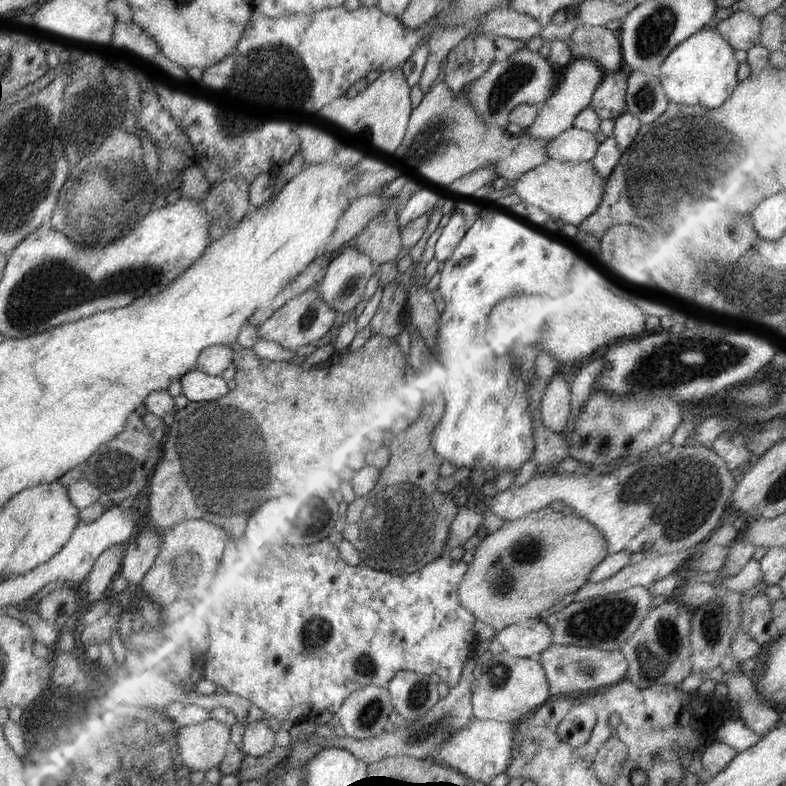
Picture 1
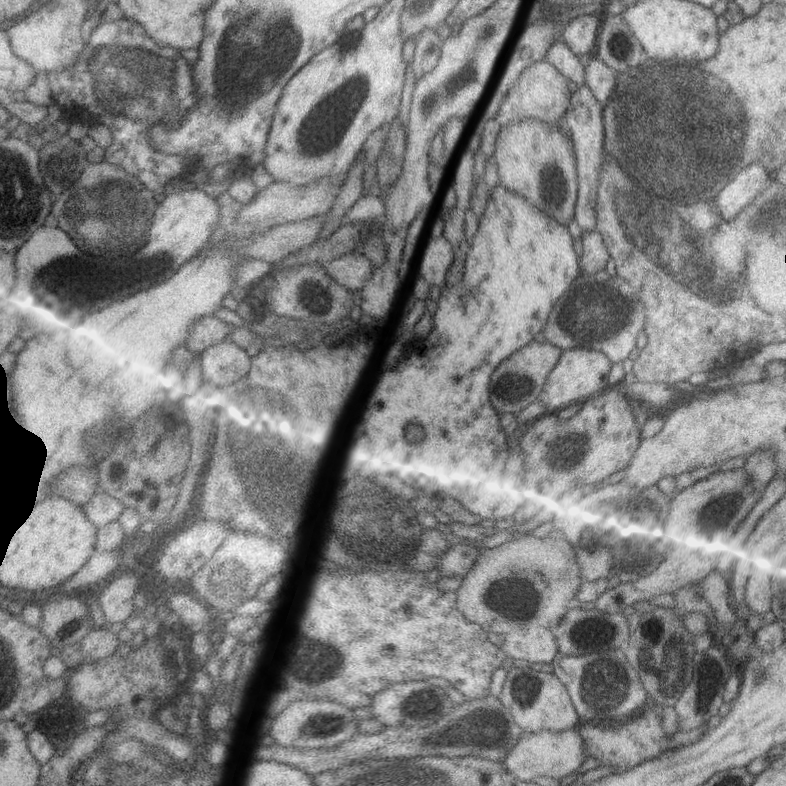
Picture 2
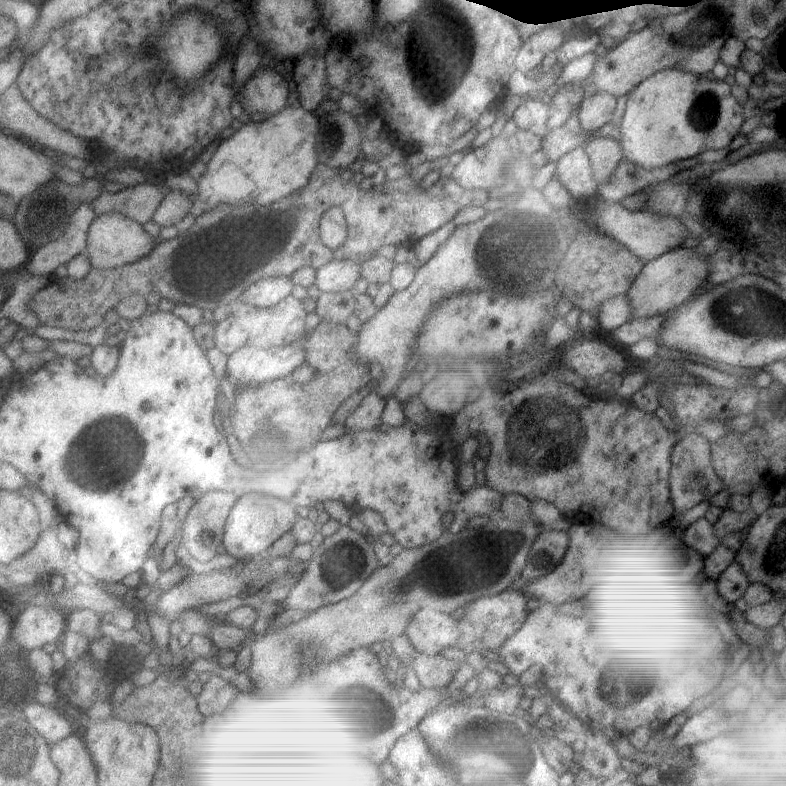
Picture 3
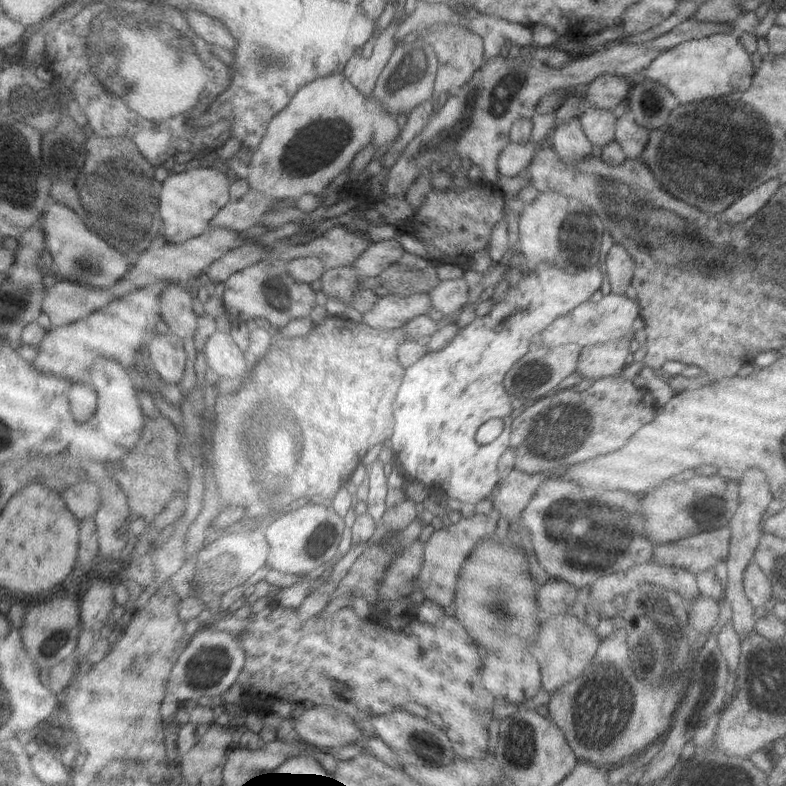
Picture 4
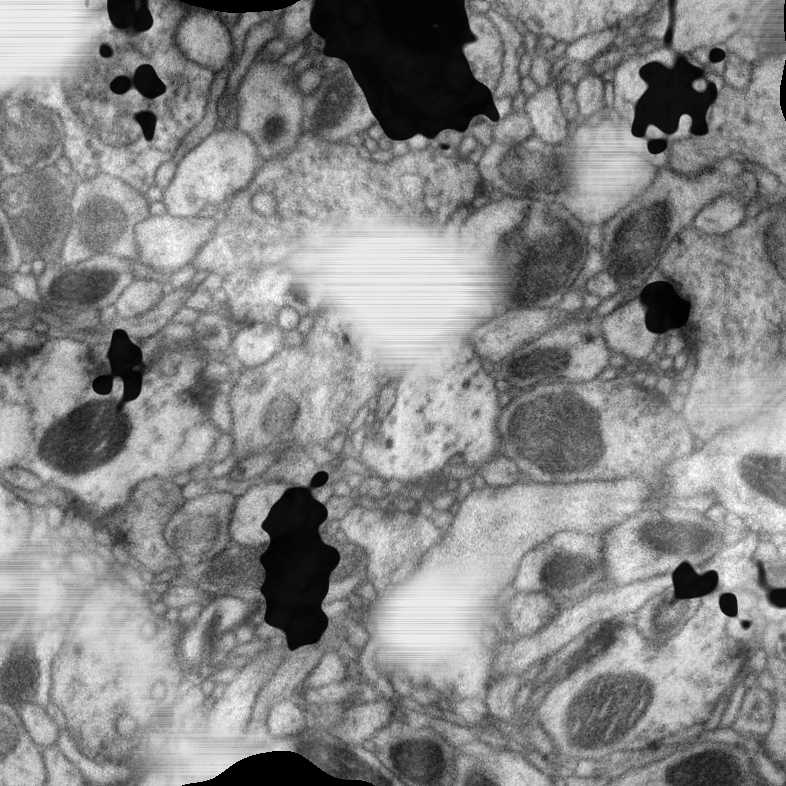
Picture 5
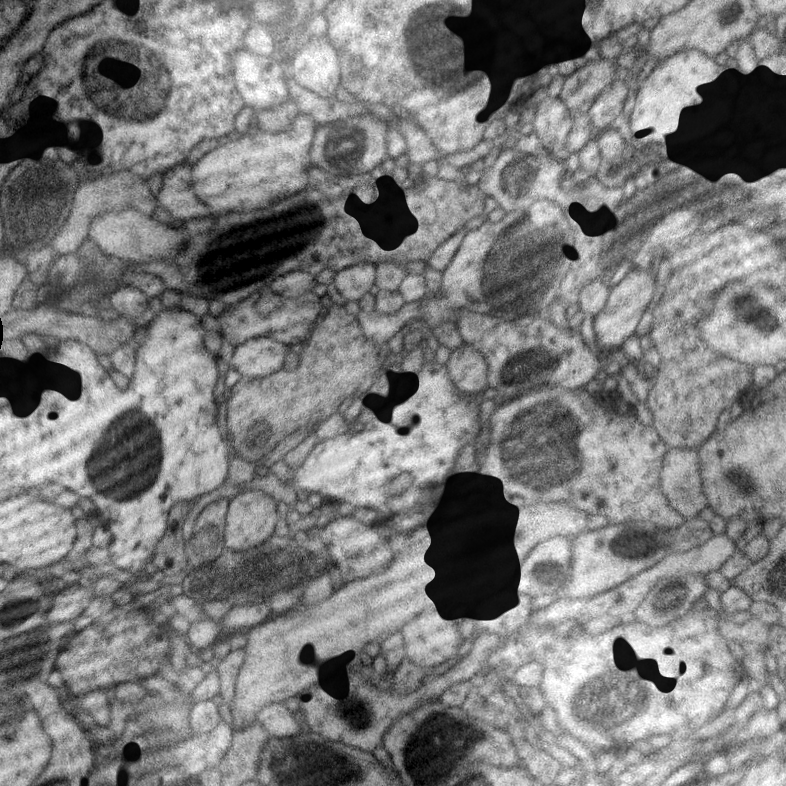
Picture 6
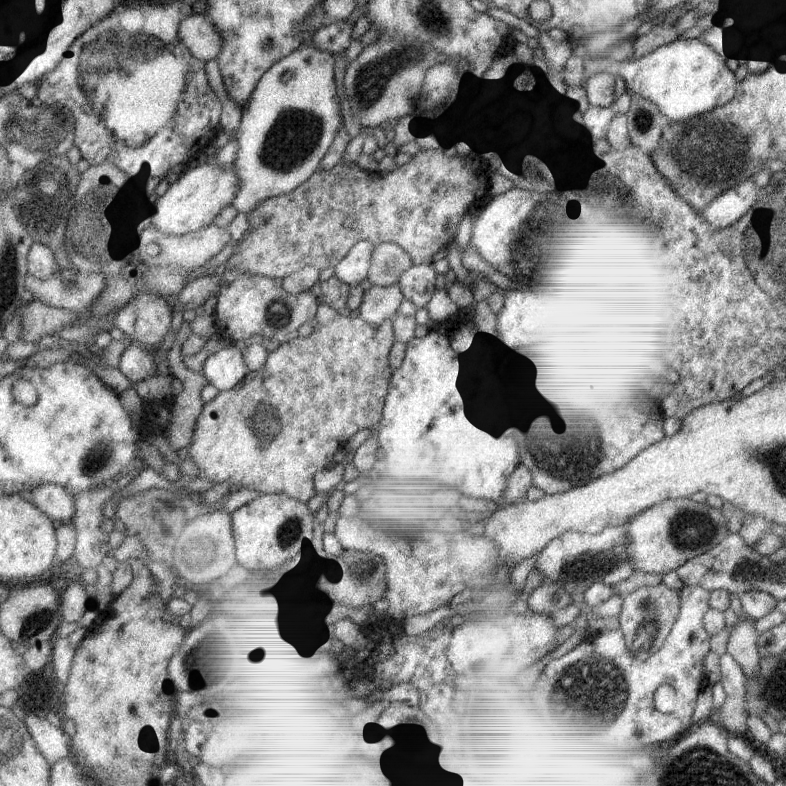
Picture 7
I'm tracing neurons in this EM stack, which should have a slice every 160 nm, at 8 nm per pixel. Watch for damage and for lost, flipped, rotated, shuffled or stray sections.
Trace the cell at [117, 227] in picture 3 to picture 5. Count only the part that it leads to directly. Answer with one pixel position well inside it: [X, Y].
[170, 243]

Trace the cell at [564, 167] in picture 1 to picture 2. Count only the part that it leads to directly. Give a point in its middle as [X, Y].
[542, 167]

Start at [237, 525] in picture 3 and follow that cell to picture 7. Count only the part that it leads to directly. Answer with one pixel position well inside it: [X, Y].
[270, 531]

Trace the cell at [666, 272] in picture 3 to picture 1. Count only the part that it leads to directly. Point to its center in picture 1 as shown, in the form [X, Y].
[594, 314]

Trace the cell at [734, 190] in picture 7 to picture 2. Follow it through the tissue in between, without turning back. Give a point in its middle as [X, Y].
[734, 198]

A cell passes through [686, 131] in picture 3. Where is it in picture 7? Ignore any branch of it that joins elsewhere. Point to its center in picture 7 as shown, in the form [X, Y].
[683, 78]

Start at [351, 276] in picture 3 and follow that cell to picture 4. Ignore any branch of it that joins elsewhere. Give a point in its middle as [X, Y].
[384, 253]

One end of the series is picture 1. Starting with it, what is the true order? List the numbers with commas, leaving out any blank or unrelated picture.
1, 2, 4, 7, 5, 6, 3

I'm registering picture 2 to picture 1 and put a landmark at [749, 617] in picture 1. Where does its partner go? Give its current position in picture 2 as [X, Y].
[739, 646]

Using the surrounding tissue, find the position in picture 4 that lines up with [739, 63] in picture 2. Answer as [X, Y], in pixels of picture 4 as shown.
[776, 87]

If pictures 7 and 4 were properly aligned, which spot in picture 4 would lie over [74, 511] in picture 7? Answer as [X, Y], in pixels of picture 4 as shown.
[87, 506]

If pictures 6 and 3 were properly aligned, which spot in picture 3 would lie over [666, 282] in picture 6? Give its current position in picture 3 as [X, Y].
[677, 288]

